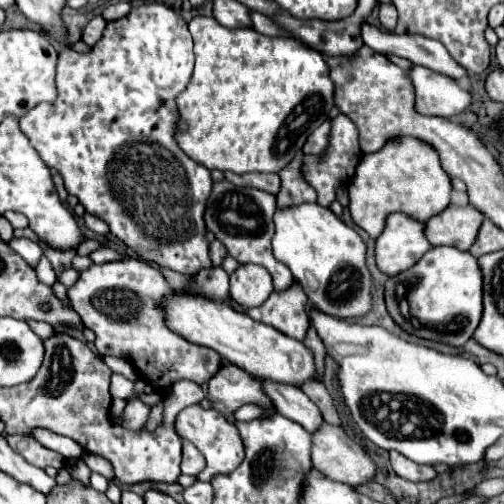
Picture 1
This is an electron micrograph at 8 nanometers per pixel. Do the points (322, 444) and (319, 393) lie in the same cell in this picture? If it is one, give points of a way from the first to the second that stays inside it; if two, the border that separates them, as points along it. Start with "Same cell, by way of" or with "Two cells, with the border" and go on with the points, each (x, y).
Two cells, with the border (326, 423), (337, 426), (343, 426)

